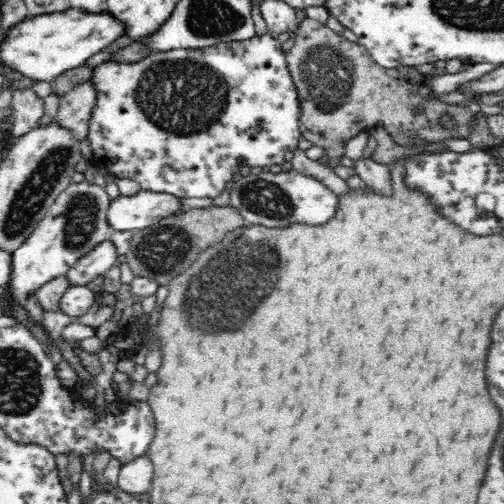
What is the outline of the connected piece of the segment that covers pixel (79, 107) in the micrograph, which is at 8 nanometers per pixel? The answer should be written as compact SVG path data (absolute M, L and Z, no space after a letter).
M92 82L70 90L60 97L56 125L66 129L77 142L86 140L89 134L89 121L96 104L96 93Z

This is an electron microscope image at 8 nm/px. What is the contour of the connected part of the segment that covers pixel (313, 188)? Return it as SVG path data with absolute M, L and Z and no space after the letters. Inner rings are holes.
M294 169L278 174L265 170L245 171L235 178L235 187L230 191L232 206L236 207L245 221L245 227L288 229L294 224L324 226L334 219L340 197L318 180Z

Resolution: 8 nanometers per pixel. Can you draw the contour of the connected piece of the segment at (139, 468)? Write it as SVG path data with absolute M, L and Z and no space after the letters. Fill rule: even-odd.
M142 456L132 460L130 464L121 465L117 484L118 487L130 496L144 496L149 494L152 486L153 465L148 457Z

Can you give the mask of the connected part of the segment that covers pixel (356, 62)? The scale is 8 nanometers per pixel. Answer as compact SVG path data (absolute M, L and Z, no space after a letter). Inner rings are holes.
M308 17L299 24L292 35L296 36L296 41L293 48L286 52L286 61L300 96L301 138L324 151L323 157L326 158L326 165L330 169L341 166L349 140L359 134L378 130L378 127L384 127L398 145L407 147L413 147L413 142L420 137L434 142L458 136L467 138L469 135L469 125L476 108L448 106L446 103L436 103L417 96L415 91L417 87L424 85L425 75L418 73L414 67L398 66L391 69L381 67L360 43L351 43L330 28ZM446 116L454 121L452 128L445 128L442 124L442 118Z

